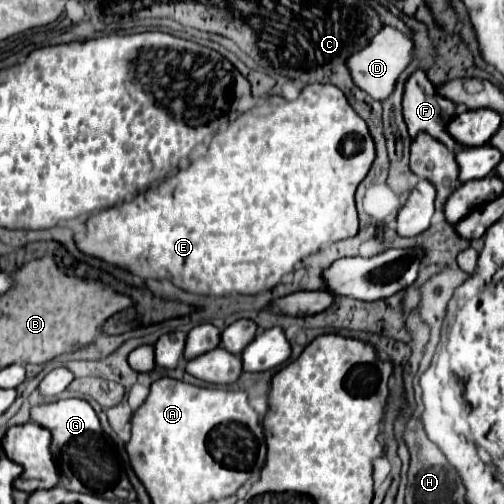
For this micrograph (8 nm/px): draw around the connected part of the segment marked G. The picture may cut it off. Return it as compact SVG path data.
M61 399L57 403L33 407L31 417L37 425L49 429L53 435L51 451L61 471L61 481L65 483L65 489L107 497L111 501L117 499L113 495L113 489L117 487L121 477L117 449L115 443L103 433L97 413L85 399Z

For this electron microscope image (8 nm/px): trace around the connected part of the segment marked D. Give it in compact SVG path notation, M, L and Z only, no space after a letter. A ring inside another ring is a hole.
M385 27L383 31L379 31L371 39L367 49L351 55L347 65L349 65L349 71L351 71L351 77L353 77L355 85L359 85L371 97L383 101L395 91L395 83L397 83L399 75L413 63L413 59L415 59L415 43L413 43L413 39L409 35L405 35L405 33L401 33L395 27Z

